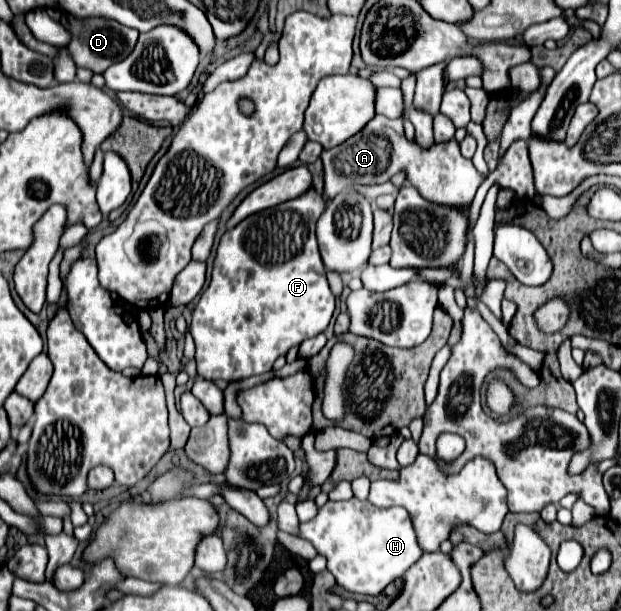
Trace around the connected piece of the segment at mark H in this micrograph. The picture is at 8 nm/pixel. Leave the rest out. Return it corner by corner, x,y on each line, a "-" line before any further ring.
356,497
350,501
326,501
314,521
300,523
300,537
308,539
318,549
318,553
328,559
328,571
336,577
338,585
360,595
380,595
392,581
404,577
406,569
410,569
410,565
414,565
424,555
406,509
380,509
370,501
360,501

